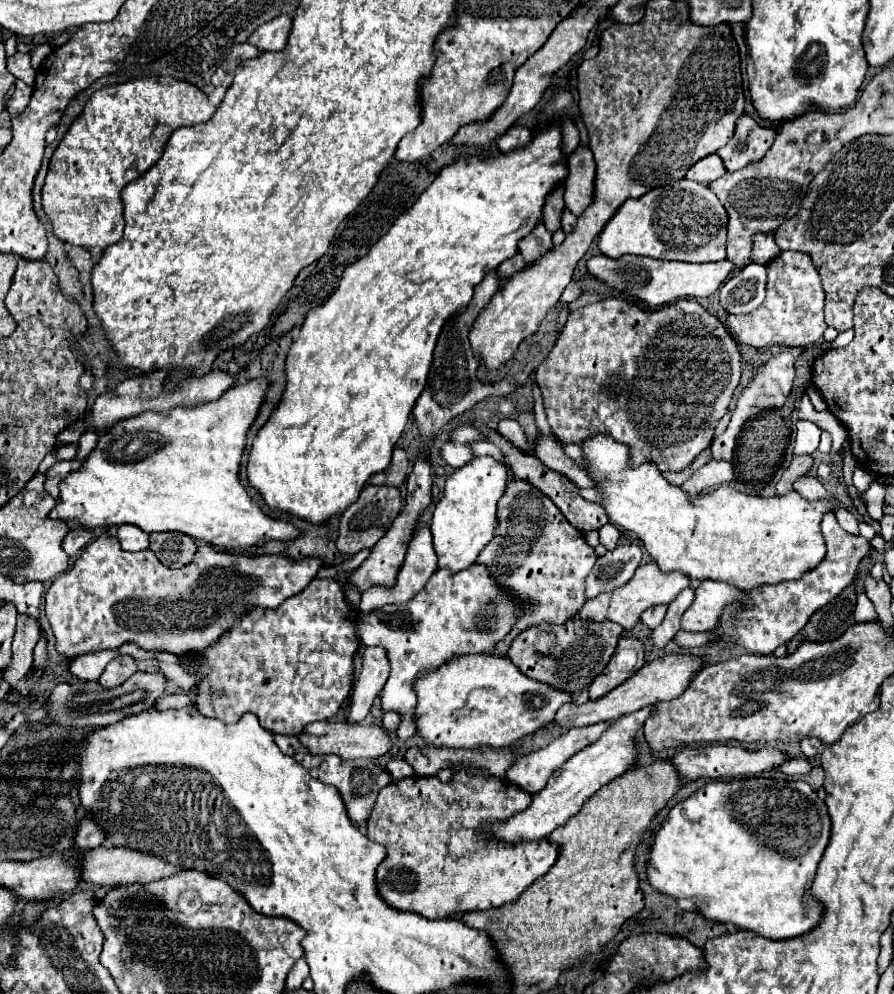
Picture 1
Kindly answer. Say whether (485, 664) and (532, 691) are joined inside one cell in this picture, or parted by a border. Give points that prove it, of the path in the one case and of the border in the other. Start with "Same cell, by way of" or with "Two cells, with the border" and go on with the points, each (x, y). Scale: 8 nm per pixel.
Same cell, by way of (489, 675), (526, 685)

